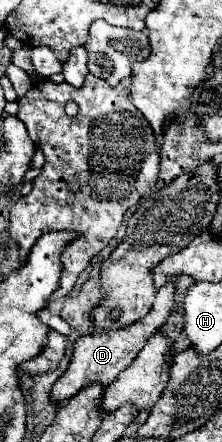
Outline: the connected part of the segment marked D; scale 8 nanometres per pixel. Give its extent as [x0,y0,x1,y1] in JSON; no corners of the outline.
[50,278,174,404]

